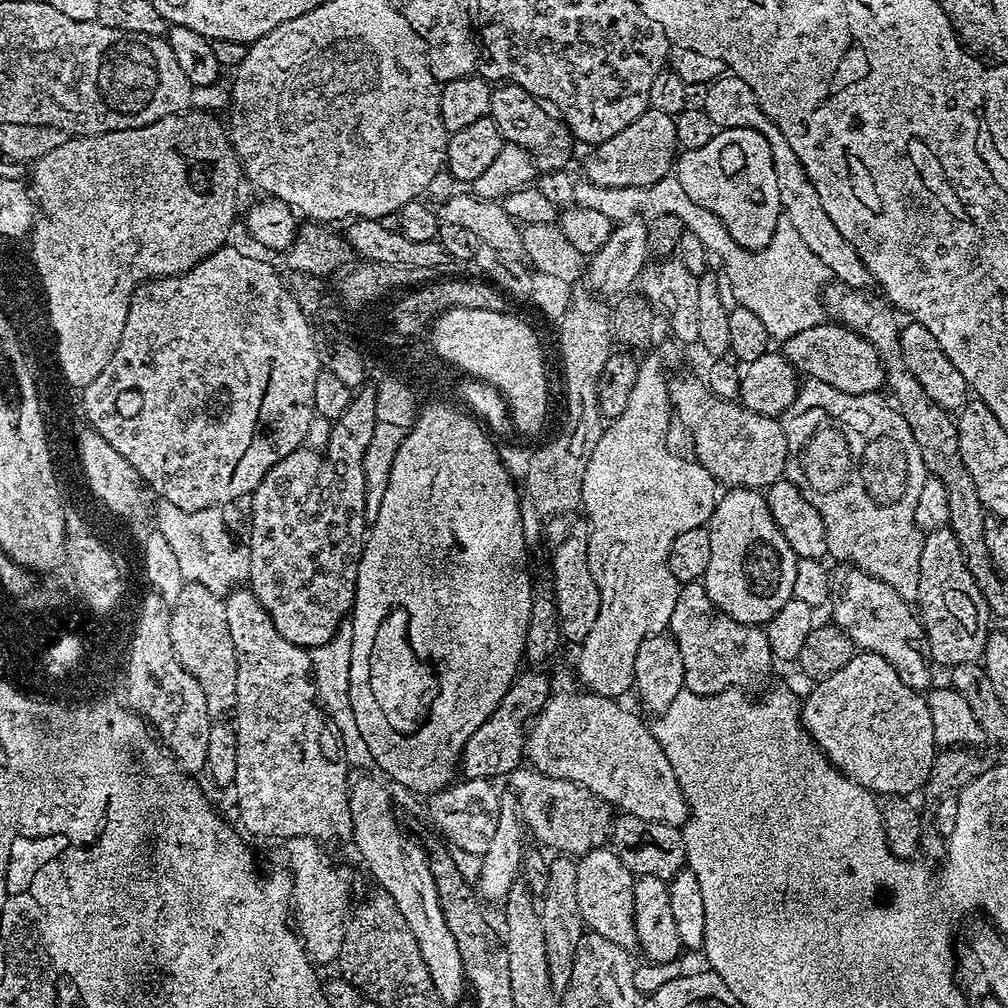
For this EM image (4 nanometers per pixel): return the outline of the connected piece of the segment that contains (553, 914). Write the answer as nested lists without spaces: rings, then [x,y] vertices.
[[[556,854],[548,864],[548,885],[544,888],[544,900],[542,896],[542,907],[540,917],[546,930],[546,956],[548,969],[550,970],[550,980],[554,990],[564,993],[570,986],[570,973],[574,971],[574,954],[578,954],[578,942],[583,938],[586,925],[582,918],[582,910],[578,910],[578,870],[577,861],[571,855]]]

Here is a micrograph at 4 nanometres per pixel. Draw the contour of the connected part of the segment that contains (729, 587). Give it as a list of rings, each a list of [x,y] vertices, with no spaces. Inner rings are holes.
[[[732,486],[728,493],[721,495],[706,527],[710,534],[710,566],[706,573],[706,587],[709,598],[730,618],[743,624],[767,625],[770,618],[782,608],[786,601],[793,599],[794,570],[798,557],[790,550],[790,542],[782,538],[782,530],[774,522],[768,509],[763,491],[754,488]]]

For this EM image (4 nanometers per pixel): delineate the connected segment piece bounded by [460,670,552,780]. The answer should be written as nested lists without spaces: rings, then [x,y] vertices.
[[[534,670],[521,671],[513,680],[502,702],[490,718],[470,736],[461,756],[460,772],[465,779],[490,780],[495,774],[509,773],[521,765],[527,747],[527,729],[552,694],[546,675]]]

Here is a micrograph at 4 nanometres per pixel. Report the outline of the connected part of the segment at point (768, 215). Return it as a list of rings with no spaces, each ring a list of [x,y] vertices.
[[[722,128],[706,146],[683,149],[675,157],[674,175],[682,182],[683,189],[690,194],[692,203],[710,210],[719,217],[728,233],[743,248],[762,250],[774,238],[774,230],[782,219],[782,209],[778,198],[778,177],[774,174],[774,158],[770,154],[770,142],[753,128]]]

